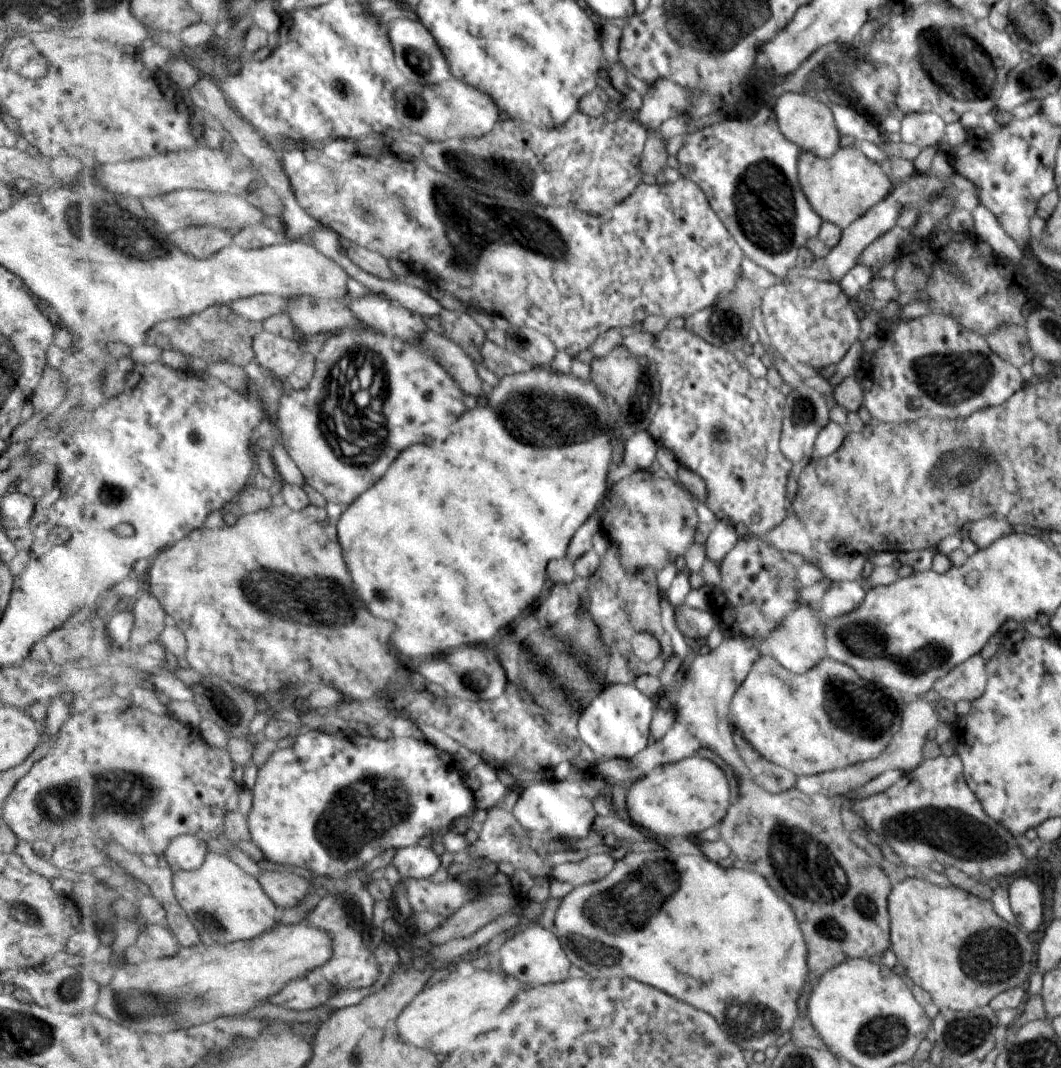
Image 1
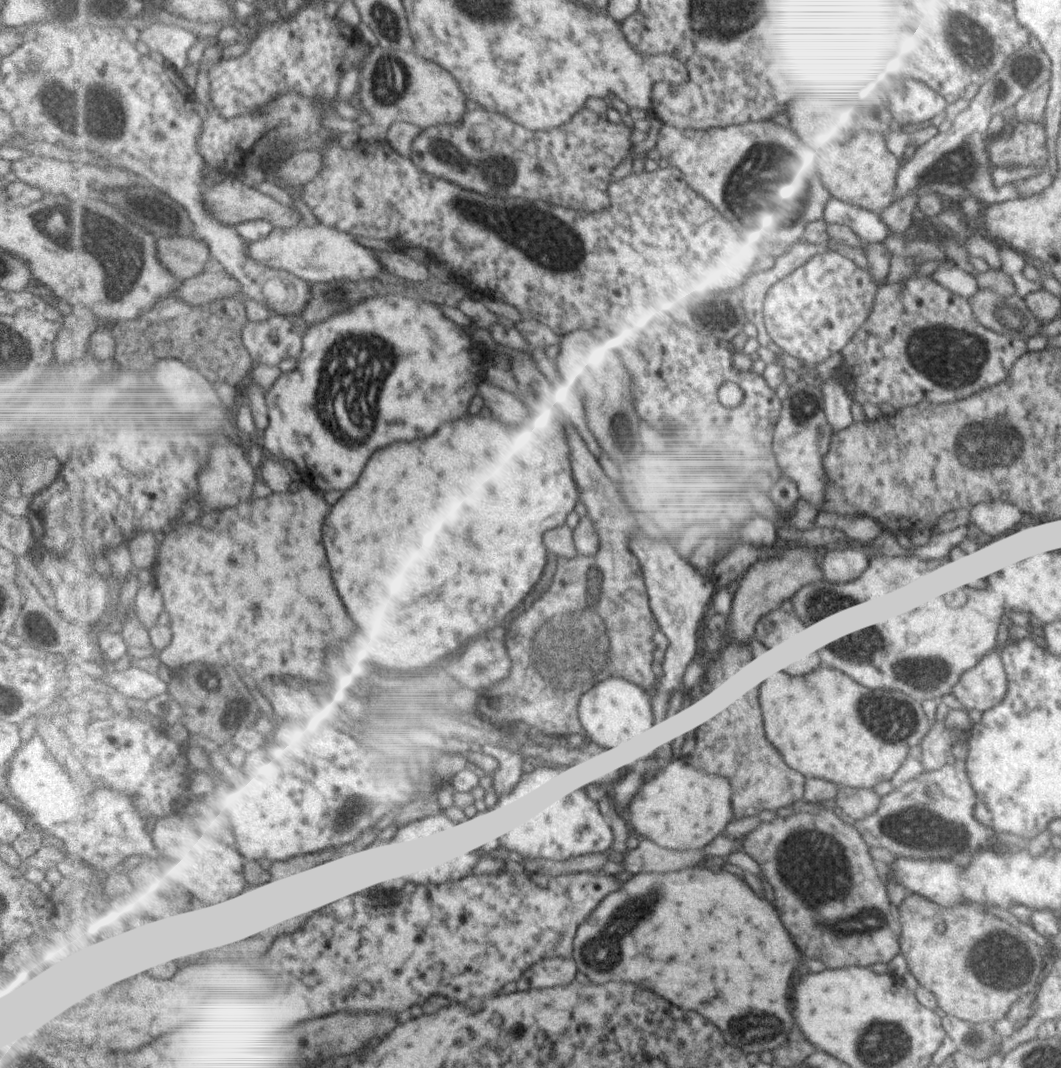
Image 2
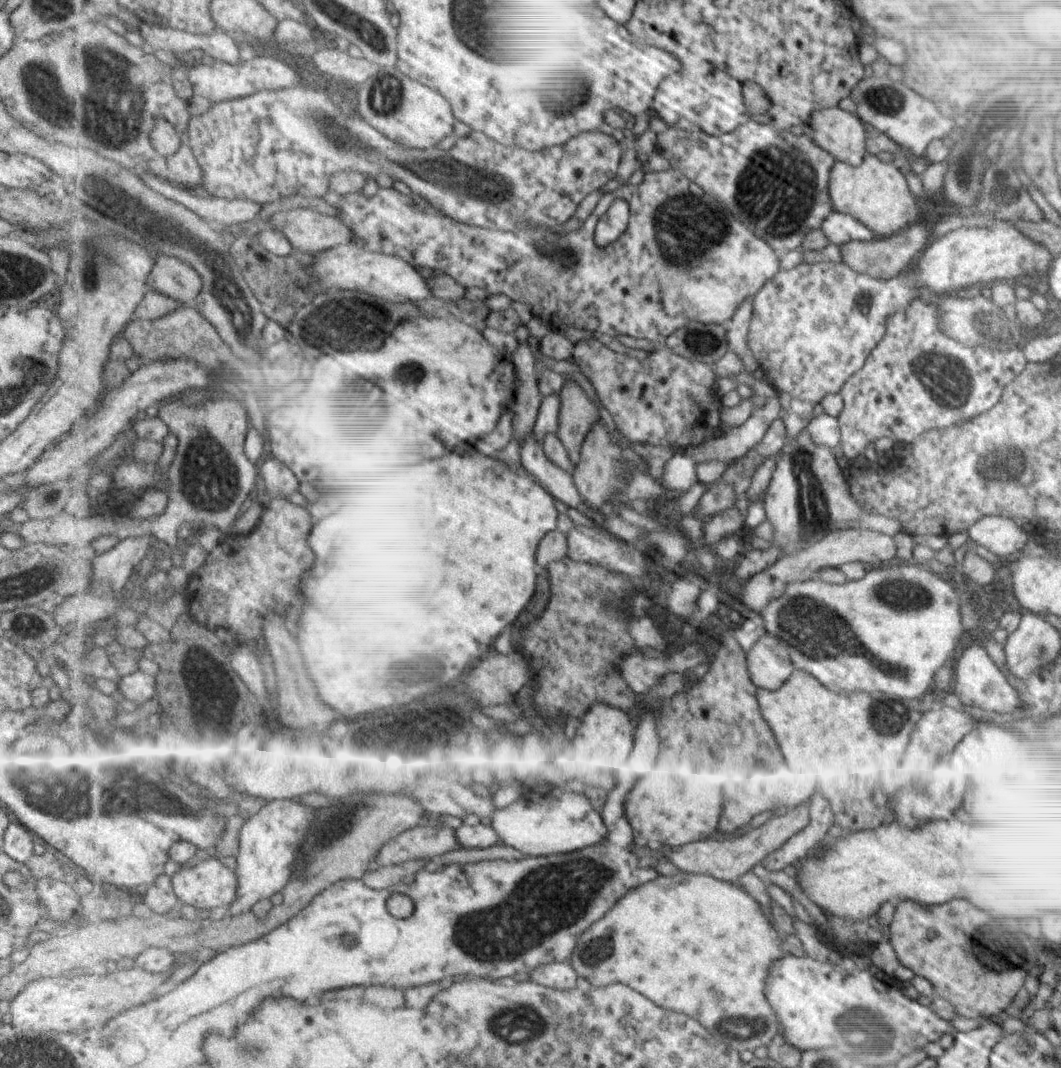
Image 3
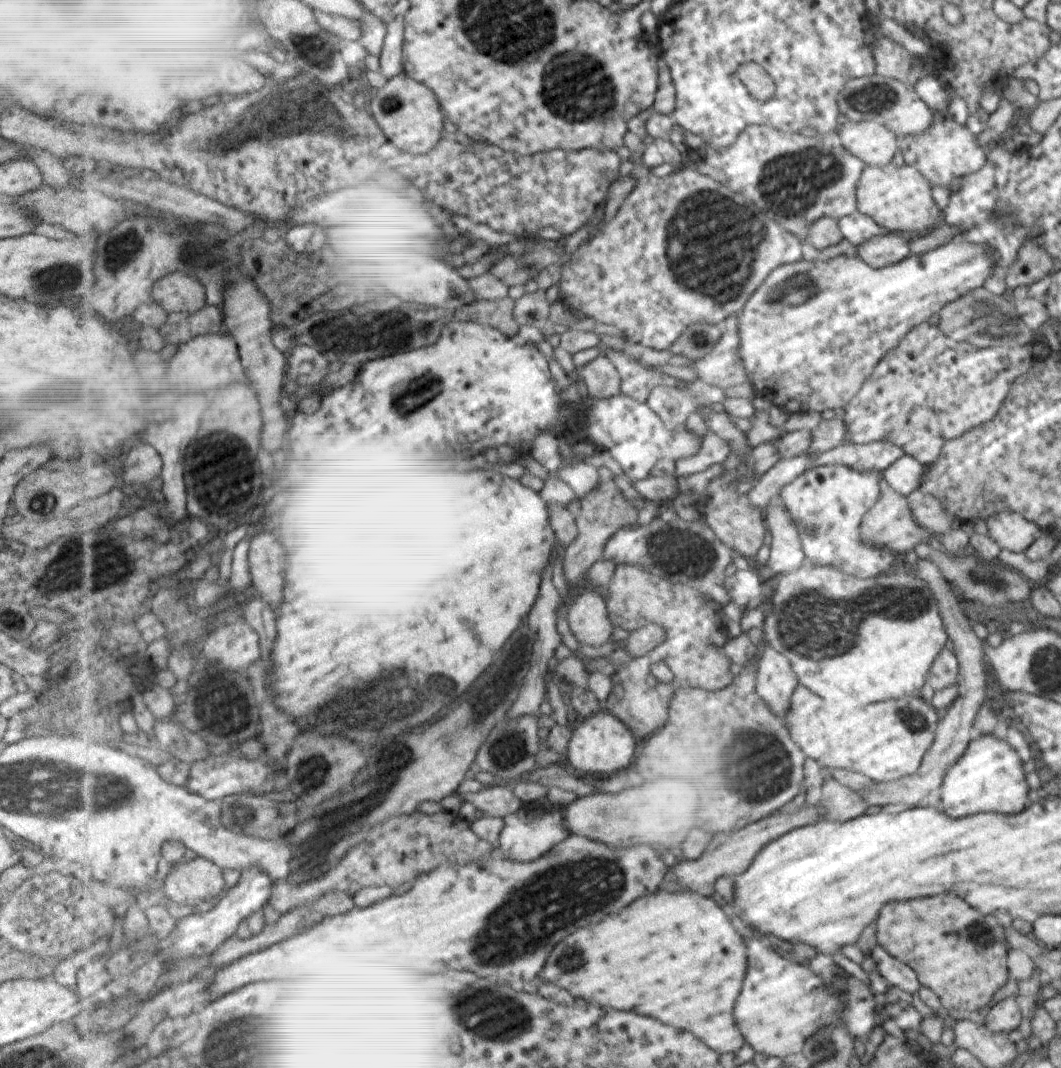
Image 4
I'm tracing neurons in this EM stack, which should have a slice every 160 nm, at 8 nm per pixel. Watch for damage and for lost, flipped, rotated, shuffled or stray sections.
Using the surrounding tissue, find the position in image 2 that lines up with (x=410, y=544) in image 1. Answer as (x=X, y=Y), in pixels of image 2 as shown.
(x=404, y=541)

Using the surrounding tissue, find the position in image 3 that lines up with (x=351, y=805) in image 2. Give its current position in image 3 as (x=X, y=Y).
(x=361, y=822)

